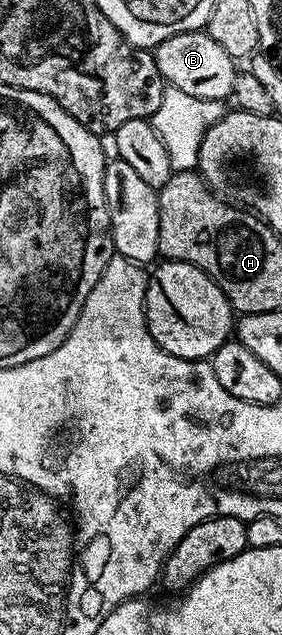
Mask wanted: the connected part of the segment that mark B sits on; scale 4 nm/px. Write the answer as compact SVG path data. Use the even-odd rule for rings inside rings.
M206 30L177 33L161 41L153 49L155 64L167 87L181 89L181 93L190 93L193 97L226 100L235 90L237 63L209 37Z

